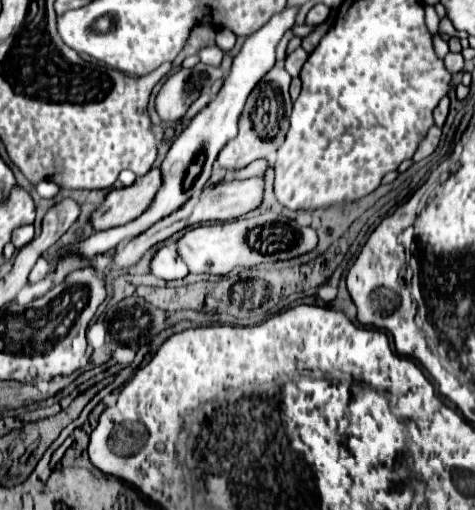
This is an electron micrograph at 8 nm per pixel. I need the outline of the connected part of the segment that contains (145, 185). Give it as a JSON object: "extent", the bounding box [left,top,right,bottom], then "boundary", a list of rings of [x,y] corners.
{"extent":[92,168,162,230],"boundary":[[[152,168],[148,174],[138,176],[132,186],[112,190],[106,196],[104,204],[92,214],[94,230],[110,230],[114,226],[136,220],[142,216],[142,212],[146,212],[146,208],[150,208],[160,186],[162,172],[158,168]]]}

